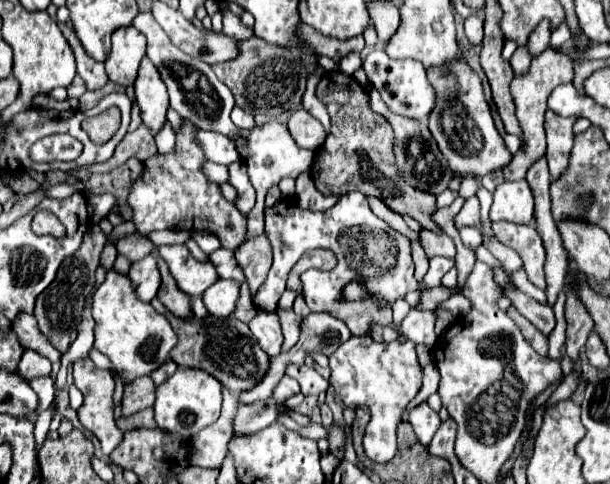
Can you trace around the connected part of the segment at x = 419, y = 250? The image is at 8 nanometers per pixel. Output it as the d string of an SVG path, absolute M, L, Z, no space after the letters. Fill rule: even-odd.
M413 240L413 262L415 262L415 278L417 278L419 282L423 282L425 272L427 272L427 262L429 262L429 258L427 258L423 246L421 246L417 240Z

